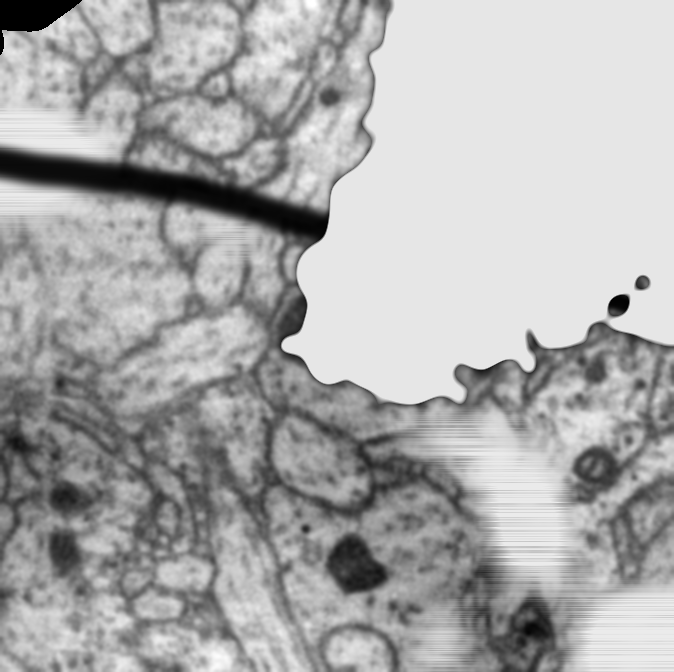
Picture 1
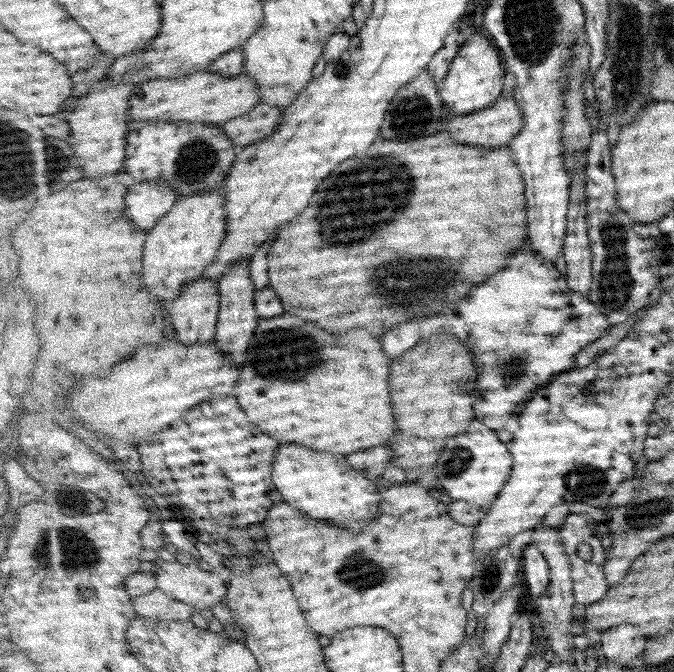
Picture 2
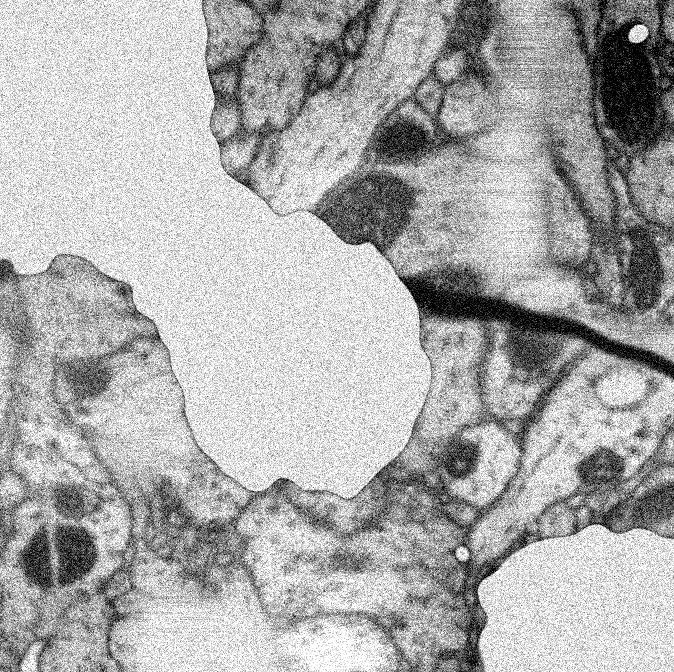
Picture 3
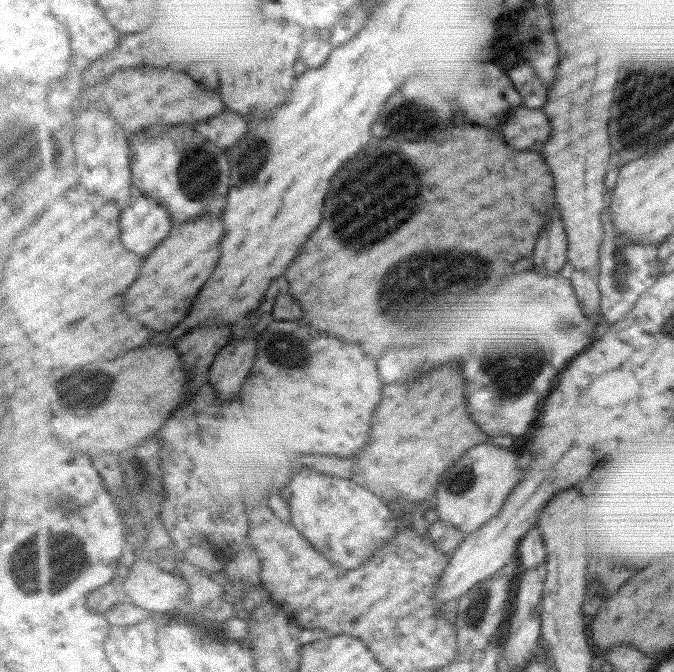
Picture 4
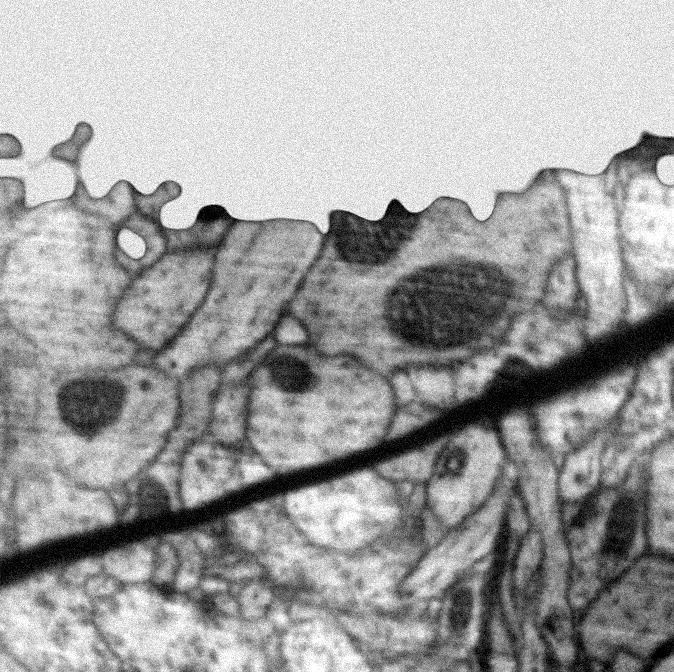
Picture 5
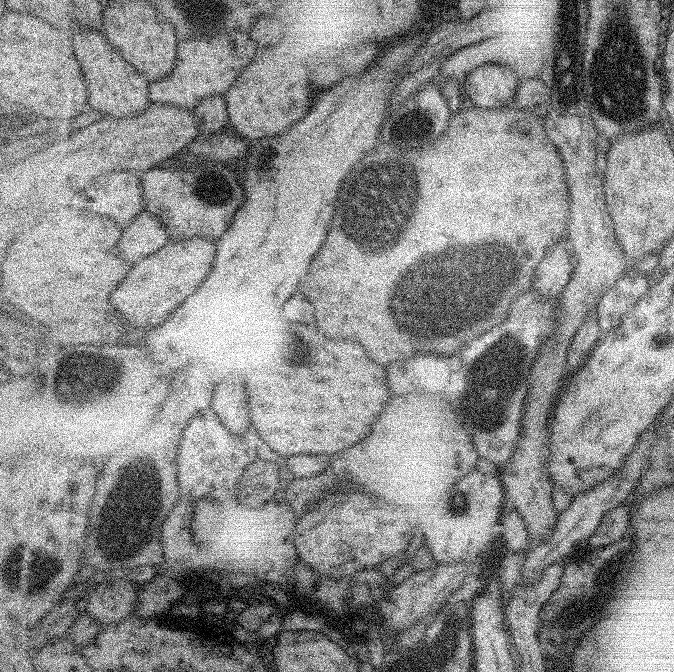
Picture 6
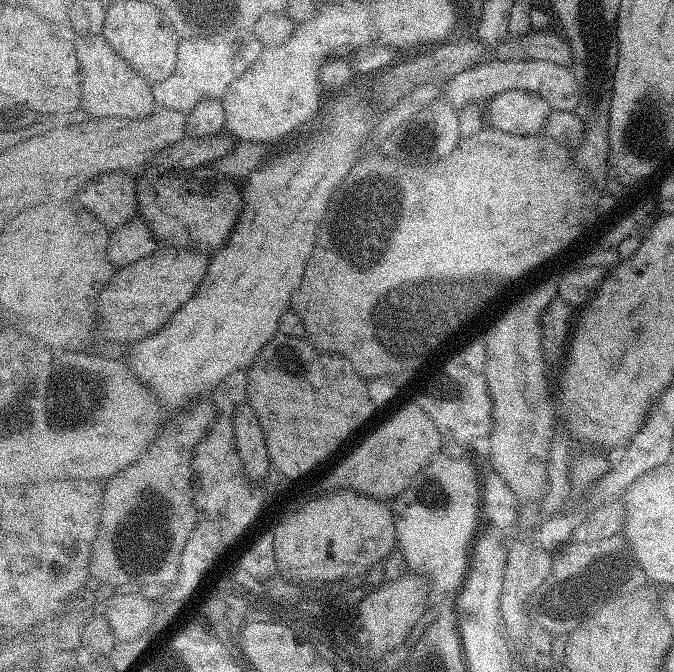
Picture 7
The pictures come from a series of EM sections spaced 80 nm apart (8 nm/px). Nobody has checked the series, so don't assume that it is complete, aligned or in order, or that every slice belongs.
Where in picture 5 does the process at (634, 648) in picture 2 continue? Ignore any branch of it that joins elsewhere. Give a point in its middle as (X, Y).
(632, 671)

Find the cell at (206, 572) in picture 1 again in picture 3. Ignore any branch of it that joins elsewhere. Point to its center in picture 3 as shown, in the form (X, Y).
(162, 577)

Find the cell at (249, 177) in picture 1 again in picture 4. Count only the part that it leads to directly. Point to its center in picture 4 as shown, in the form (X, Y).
(223, 132)

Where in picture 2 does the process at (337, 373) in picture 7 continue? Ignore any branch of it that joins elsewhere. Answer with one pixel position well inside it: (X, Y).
(301, 385)

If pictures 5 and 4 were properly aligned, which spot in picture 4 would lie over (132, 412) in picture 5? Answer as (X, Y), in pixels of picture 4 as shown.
(123, 395)

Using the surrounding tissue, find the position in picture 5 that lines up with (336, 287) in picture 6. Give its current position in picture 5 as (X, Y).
(327, 308)

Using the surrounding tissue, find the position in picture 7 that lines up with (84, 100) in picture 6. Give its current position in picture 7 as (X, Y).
(82, 95)

